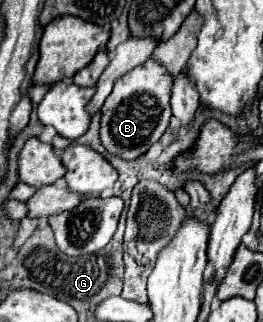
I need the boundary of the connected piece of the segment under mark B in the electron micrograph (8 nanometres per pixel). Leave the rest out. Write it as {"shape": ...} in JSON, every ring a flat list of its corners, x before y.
{"shape":[[148,59,146,63,134,67,124,77,114,83,114,91,102,105,100,119,100,139,108,153,118,155,122,159,138,159,154,145,162,133,168,129,172,111,170,111,170,89,172,79,166,69]]}

